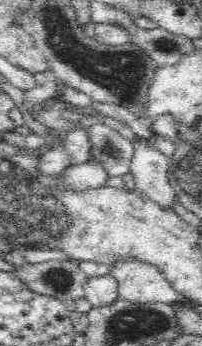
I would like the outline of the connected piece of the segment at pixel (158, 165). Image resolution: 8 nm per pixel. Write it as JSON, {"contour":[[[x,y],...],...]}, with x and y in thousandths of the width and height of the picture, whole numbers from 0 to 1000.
{"contour":[[[733,408],[663,410],[663,448],[639,500],[668,517],[673,546],[743,572],[802,610],[847,610],[881,572],[827,514],[837,457]]]}

